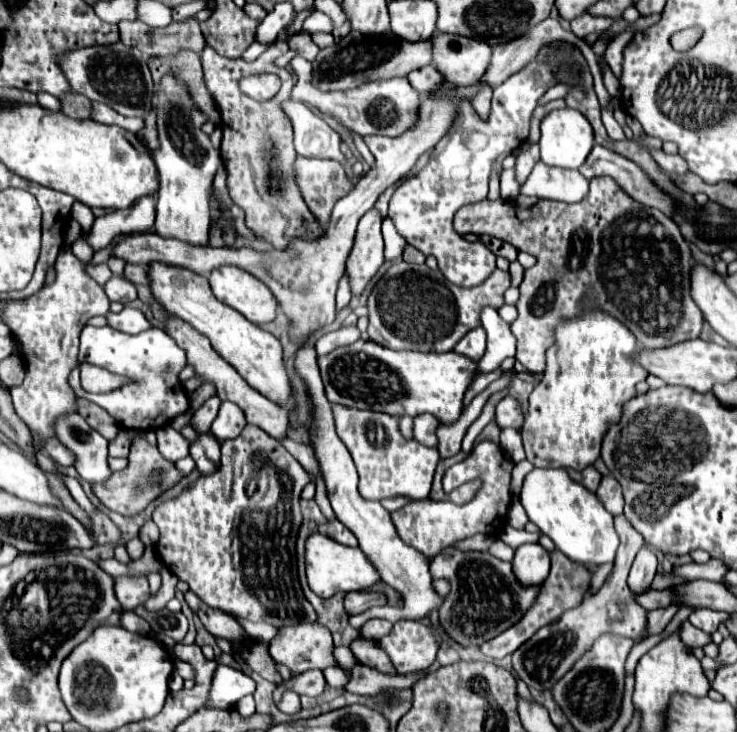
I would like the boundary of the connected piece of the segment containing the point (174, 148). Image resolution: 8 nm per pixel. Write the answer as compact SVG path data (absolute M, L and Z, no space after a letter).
M165 76L161 80L161 92L155 98L157 128L161 148L153 152L157 172L159 172L159 192L157 192L157 216L153 232L163 238L177 238L195 246L205 246L209 242L209 192L213 188L213 176L221 164L221 156L211 148L209 136L201 132L205 116L193 108L185 84L175 76Z

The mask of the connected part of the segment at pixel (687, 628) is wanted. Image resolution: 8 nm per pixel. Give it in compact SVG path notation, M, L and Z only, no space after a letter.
M685 620L685 622L681 622L681 626L679 626L679 630L677 630L677 634L679 634L679 638L681 638L681 642L685 644L685 646L689 646L689 648L695 648L695 646L703 646L703 644L707 644L707 642L711 642L711 638L709 638L709 634L705 634L705 632L701 632L699 628L695 628L689 620Z

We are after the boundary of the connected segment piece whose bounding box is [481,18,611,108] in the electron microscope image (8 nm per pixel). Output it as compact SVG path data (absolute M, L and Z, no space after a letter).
M547 18L547 20L539 22L537 26L529 28L525 34L521 34L521 36L515 38L515 40L509 40L509 42L505 42L505 44L495 44L495 46L493 46L493 58L491 58L491 64L489 64L489 72L485 72L485 76L483 76L481 80L487 80L487 82L491 84L491 88L497 88L497 86L499 86L501 82L505 82L511 74L519 72L527 62L531 62L531 60L539 54L539 50L541 50L543 46L551 44L553 40L565 40L565 42L573 44L581 51L593 75L594 90L598 97L600 106L606 108L610 103L611 96L603 84L602 74L597 63L597 56L583 39L580 39L574 33L565 30L561 24L559 24L557 20L553 20L553 18Z

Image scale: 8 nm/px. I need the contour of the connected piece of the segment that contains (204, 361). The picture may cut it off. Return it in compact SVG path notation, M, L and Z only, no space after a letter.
M167 314L165 320L165 332L187 352L187 364L195 368L195 378L199 378L201 382L213 382L217 388L217 396L221 400L231 400L235 402L243 412L249 424L255 424L259 428L263 428L269 436L273 436L275 440L285 440L287 432L289 432L289 414L283 408L277 408L277 404L273 404L271 400L267 400L265 396L261 396L257 390L253 390L239 374L233 366L229 366L211 346L209 338L203 336L201 332L197 332L191 324L187 324L185 320Z

